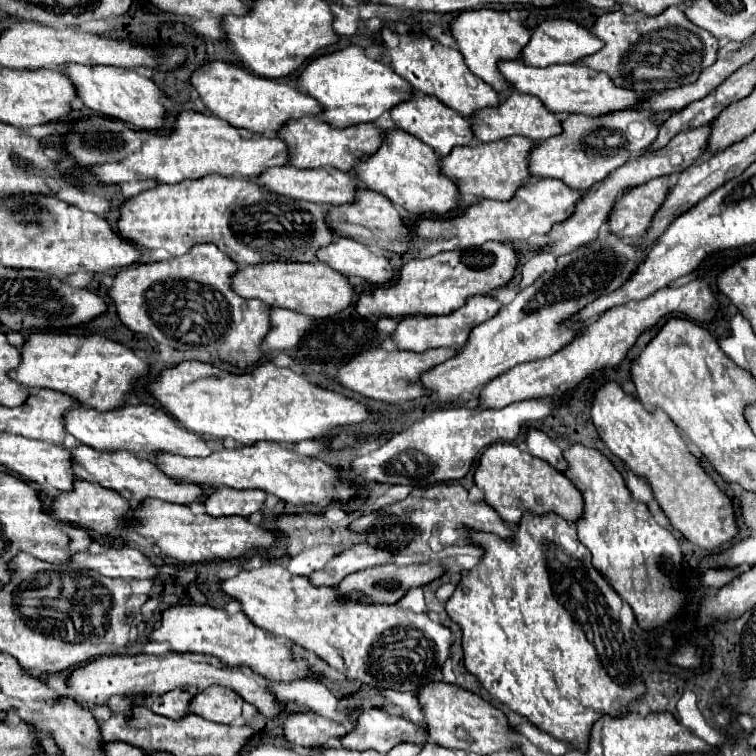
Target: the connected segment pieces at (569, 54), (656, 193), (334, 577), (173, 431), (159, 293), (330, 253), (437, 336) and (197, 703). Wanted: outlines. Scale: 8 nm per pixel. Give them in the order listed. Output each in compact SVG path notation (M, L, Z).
M552 19L552 21L544 21L542 25L536 27L530 43L526 45L526 49L522 49L522 61L532 67L548 67L548 65L556 65L556 63L578 63L584 57L594 55L602 47L604 47L604 43L594 33L580 27L578 23L566 21L566 19Z
M658 177L640 185L638 189L630 189L618 205L614 205L614 213L610 215L610 231L622 233L626 239L640 239L650 229L652 217L662 207L666 195L670 191L670 179Z
M360 543L330 559L330 563L322 571L310 575L310 581L314 581L314 585L340 585L340 581L350 573L386 565L390 561L392 553L388 549L378 549L368 543Z
M76 405L66 415L66 431L84 445L94 447L98 451L124 449L142 457L156 457L160 453L172 453L182 457L208 457L212 453L212 449L202 437L180 427L178 421L172 419L164 409L152 405L136 405L136 407L124 405L118 411L106 411L106 413Z
M204 243L194 245L194 251L174 257L170 261L150 263L150 265L132 265L122 269L114 277L114 285L108 291L112 301L116 303L120 321L134 333L142 333L152 337L156 343L170 345L180 351L188 349L200 349L208 353L212 359L224 361L228 365L234 365L238 369L246 369L266 357L266 351L262 351L262 341L270 331L270 307L258 299L244 299L240 297L232 285L230 279L238 271L238 265L226 257L216 245Z
M340 237L322 249L318 259L344 275L364 277L372 285L384 285L394 277L394 269L388 257L376 255L366 245L346 237Z
M472 297L470 303L466 303L462 309L450 313L450 315L438 315L438 317L426 317L426 315L412 315L400 321L394 341L400 349L410 349L410 351L428 351L428 349L436 349L436 347L464 347L468 341L470 331L488 321L490 317L494 317L500 311L500 301L496 301L494 297Z
M210 687L192 699L190 711L202 719L230 725L242 715L242 703L244 699L230 687Z

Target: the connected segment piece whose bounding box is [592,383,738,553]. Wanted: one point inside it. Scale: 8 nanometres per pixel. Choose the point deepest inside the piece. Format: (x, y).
(648, 443)

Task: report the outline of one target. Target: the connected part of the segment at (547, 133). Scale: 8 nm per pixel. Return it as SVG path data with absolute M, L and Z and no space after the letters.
M512 91L512 95L504 103L500 103L498 109L478 111L472 119L472 129L474 129L474 135L484 143L506 139L512 135L522 135L522 137L530 137L534 141L544 141L548 137L562 133L562 121L560 121L560 115L546 109L546 105L538 97Z

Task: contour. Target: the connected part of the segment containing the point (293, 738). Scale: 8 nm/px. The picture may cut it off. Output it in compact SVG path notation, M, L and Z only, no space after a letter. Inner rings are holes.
M292 713L286 719L284 735L290 743L302 747L324 747L330 737L344 737L346 729L316 713Z

